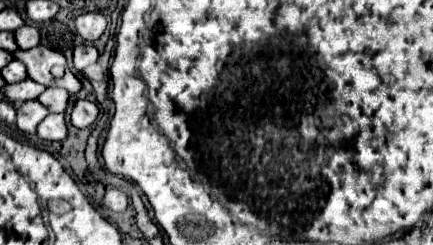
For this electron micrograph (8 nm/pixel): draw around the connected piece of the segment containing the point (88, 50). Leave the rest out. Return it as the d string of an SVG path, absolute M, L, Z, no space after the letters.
M78 44L74 48L74 68L78 72L84 72L84 68L94 64L96 60L98 60L98 50L92 44Z

